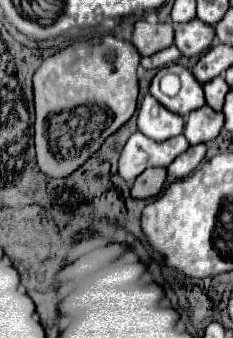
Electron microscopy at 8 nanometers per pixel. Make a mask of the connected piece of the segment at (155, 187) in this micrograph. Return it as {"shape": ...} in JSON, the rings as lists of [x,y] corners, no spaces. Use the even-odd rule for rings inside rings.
{"shape":[[[152,167],[152,169],[146,169],[142,171],[142,175],[136,177],[134,185],[132,185],[132,197],[136,199],[148,199],[148,197],[154,197],[160,193],[162,185],[166,181],[166,169],[158,169],[158,167]]]}

